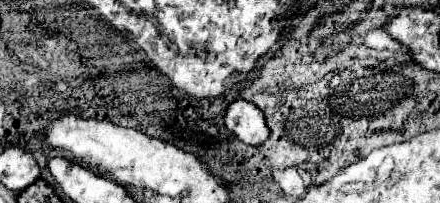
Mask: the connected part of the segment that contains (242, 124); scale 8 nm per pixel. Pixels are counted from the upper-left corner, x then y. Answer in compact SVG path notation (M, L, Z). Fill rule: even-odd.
M235 100L227 106L227 112L223 116L225 126L245 144L257 146L269 136L269 128L265 124L263 112L247 102L247 100Z

